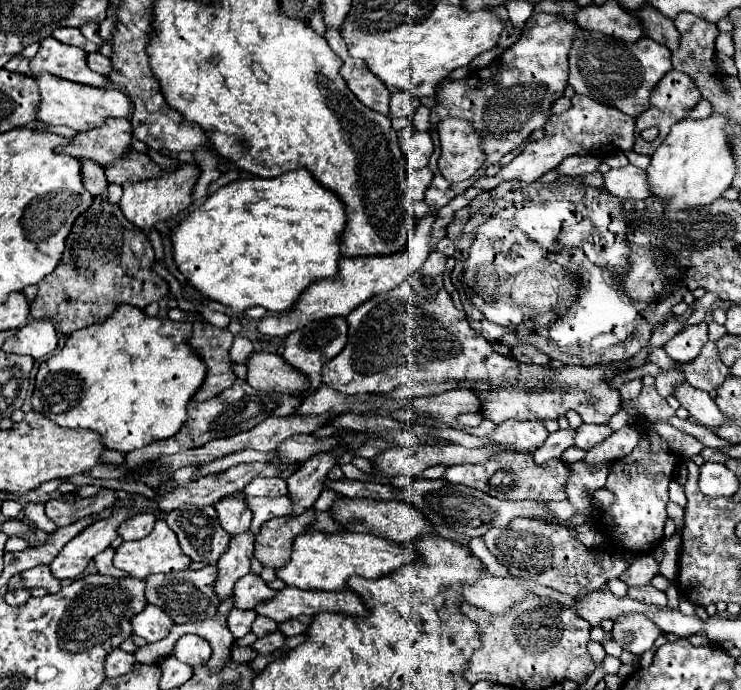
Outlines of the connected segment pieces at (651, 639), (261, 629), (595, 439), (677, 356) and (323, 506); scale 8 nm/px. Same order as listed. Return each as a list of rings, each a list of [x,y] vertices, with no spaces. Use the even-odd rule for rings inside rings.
[[[623,615],[623,619],[615,619],[613,639],[633,655],[641,655],[655,645],[655,639],[663,635],[651,619],[643,619],[643,615]]]
[[[257,617],[253,627],[251,627],[251,633],[257,635],[257,639],[261,639],[263,635],[269,635],[271,631],[277,629],[277,623],[273,619],[267,619],[267,617]]]
[[[581,425],[577,429],[577,435],[575,435],[575,447],[589,451],[591,447],[595,447],[603,439],[607,439],[611,433],[613,431],[609,425]]]
[[[701,321],[697,325],[689,325],[689,327],[681,329],[671,341],[667,341],[667,345],[663,349],[667,351],[667,355],[673,361],[689,363],[699,355],[705,341],[707,341],[707,323]]]
[[[323,489],[321,495],[319,496],[319,499],[317,499],[315,504],[313,505],[315,511],[327,511],[328,508],[330,508],[333,504],[333,501],[337,499],[337,497],[339,497],[339,495],[337,495],[337,493],[335,493],[334,491]]]

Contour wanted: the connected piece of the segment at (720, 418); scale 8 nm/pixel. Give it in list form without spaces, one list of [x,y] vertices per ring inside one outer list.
[[[687,381],[675,385],[673,397],[681,403],[681,407],[685,407],[689,411],[689,415],[697,423],[701,423],[709,429],[717,429],[725,421],[725,415],[719,411],[719,407],[709,397],[709,393],[691,387]]]

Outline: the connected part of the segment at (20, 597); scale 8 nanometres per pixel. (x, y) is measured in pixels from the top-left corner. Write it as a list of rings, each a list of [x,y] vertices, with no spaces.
[[[15,589],[15,591],[9,591],[9,593],[5,595],[5,601],[7,601],[9,605],[13,605],[13,607],[19,607],[19,605],[27,603],[29,597],[31,597],[31,593],[29,593],[27,589]]]

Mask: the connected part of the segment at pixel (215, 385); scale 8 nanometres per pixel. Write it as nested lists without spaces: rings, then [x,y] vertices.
[[[193,321],[193,333],[187,343],[207,365],[205,381],[193,395],[195,401],[207,401],[233,385],[235,375],[231,369],[233,363],[229,359],[233,335],[229,331],[213,327],[211,323]]]

